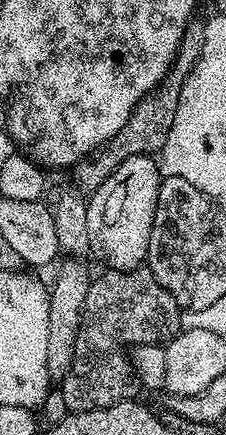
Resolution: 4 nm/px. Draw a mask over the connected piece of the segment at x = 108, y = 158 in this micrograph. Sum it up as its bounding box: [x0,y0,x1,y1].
[71,18,205,194]

